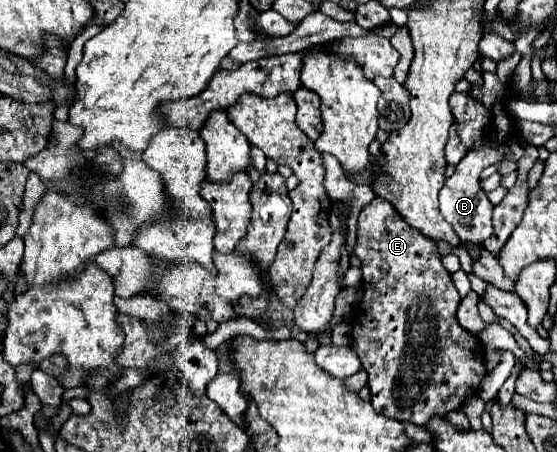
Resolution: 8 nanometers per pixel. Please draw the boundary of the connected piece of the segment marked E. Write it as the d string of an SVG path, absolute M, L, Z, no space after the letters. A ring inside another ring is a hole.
M374 198L358 216L354 254L362 262L364 282L358 312L352 312L352 348L360 356L362 368L368 372L370 402L374 410L386 418L412 422L416 426L426 426L434 416L446 416L450 410L460 410L464 400L478 392L486 368L478 338L456 326L460 296L440 262L438 248L418 230L412 230L384 198Z

